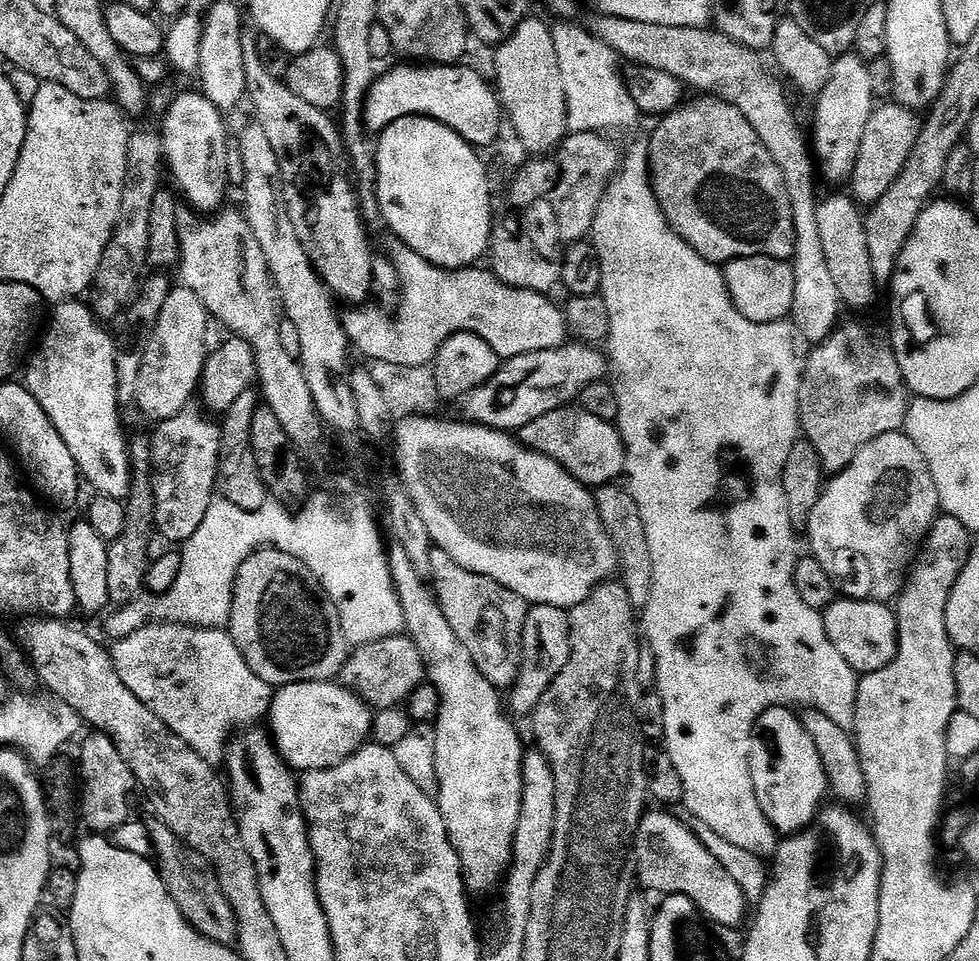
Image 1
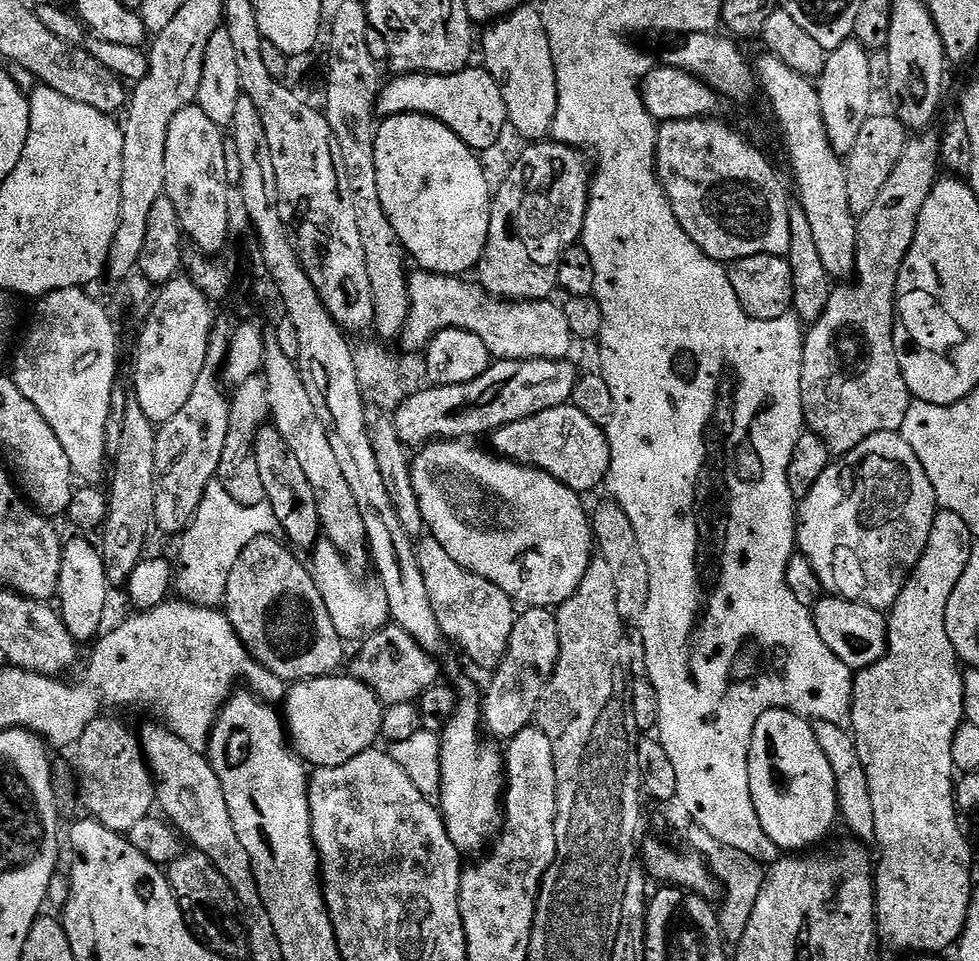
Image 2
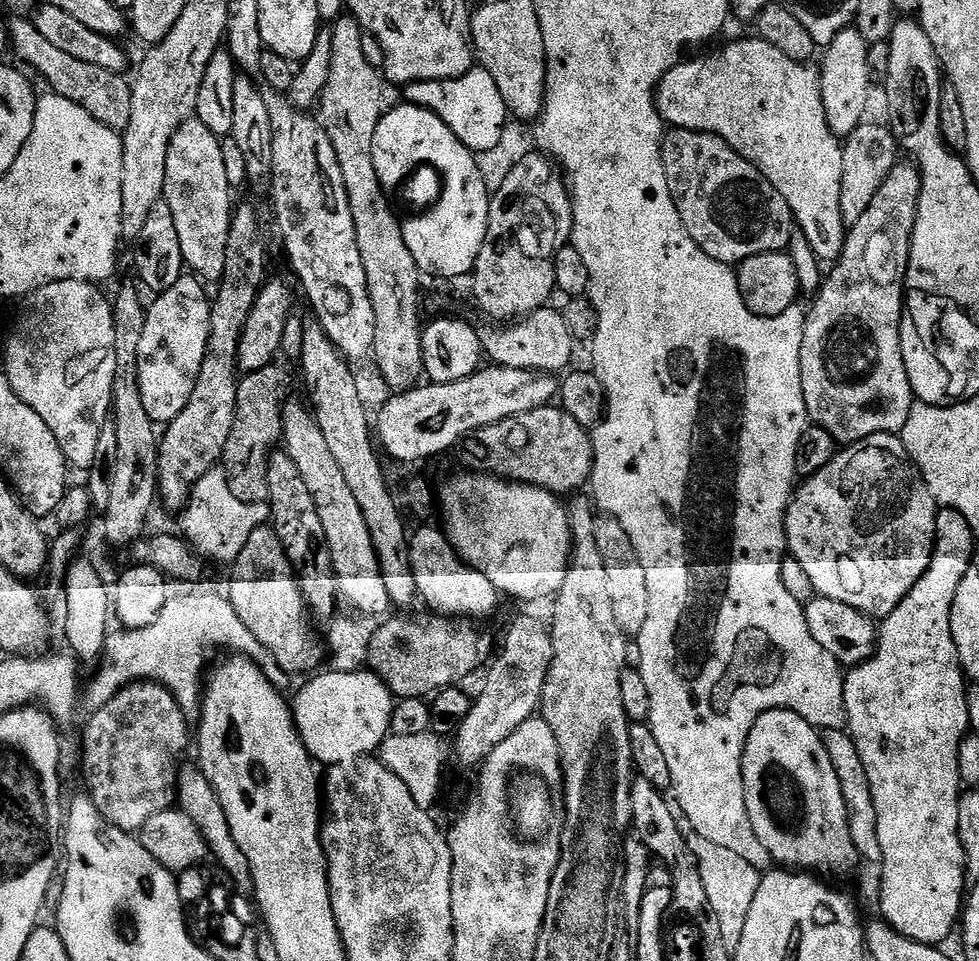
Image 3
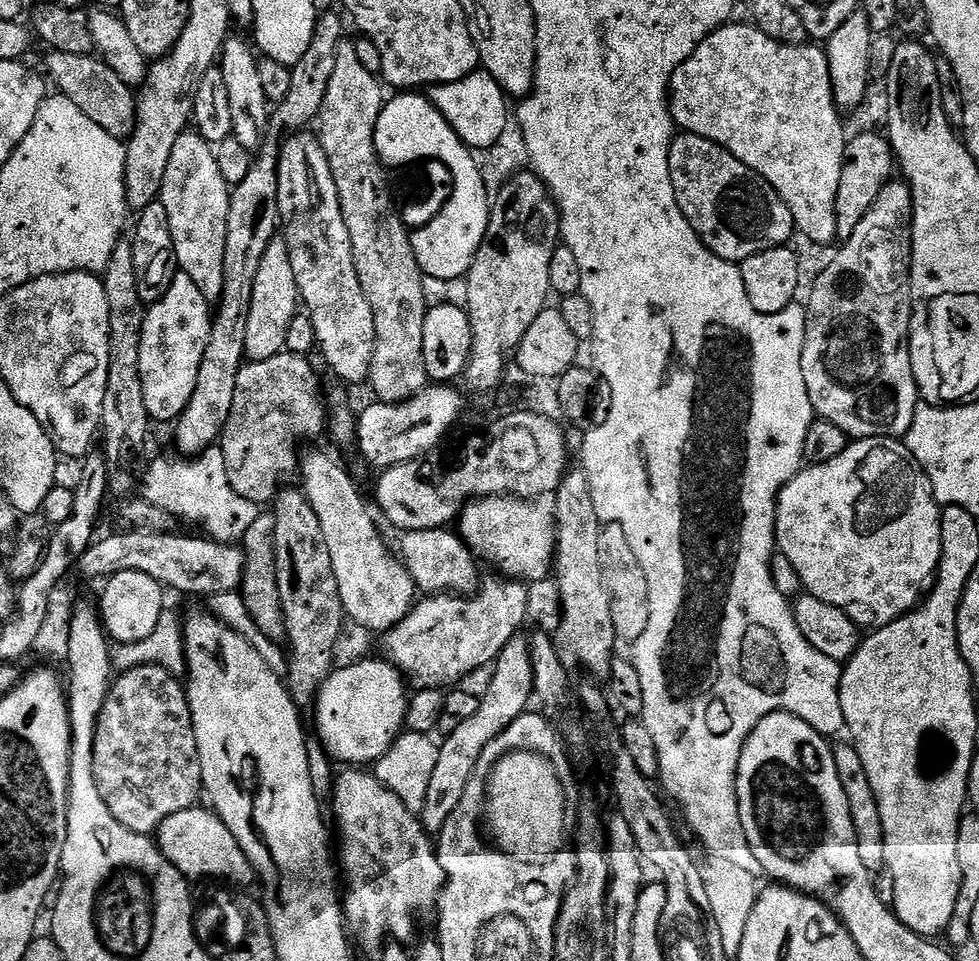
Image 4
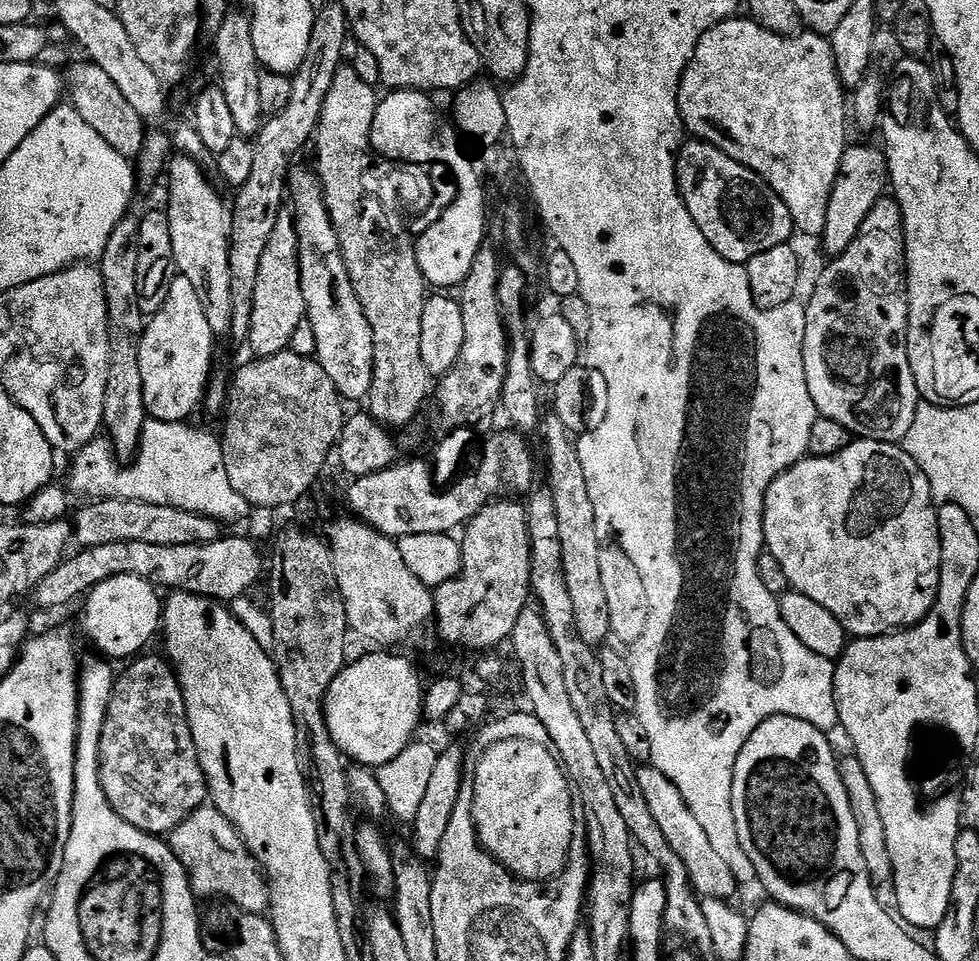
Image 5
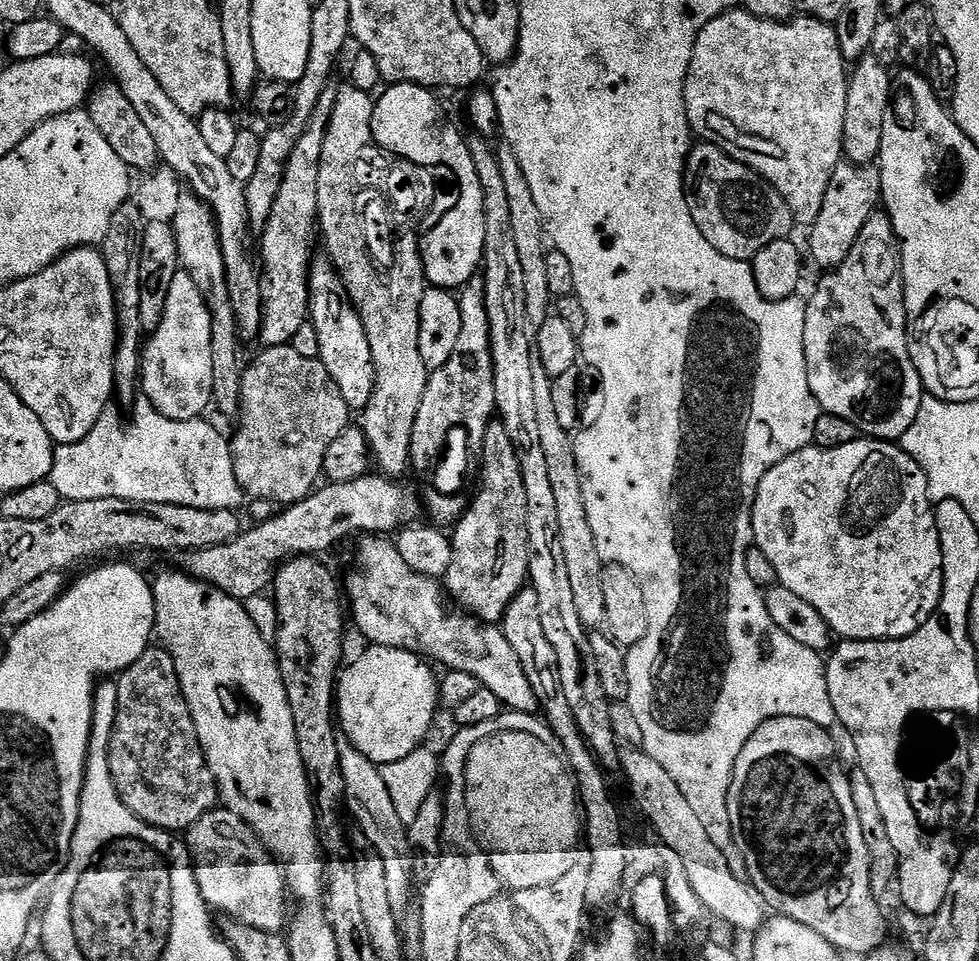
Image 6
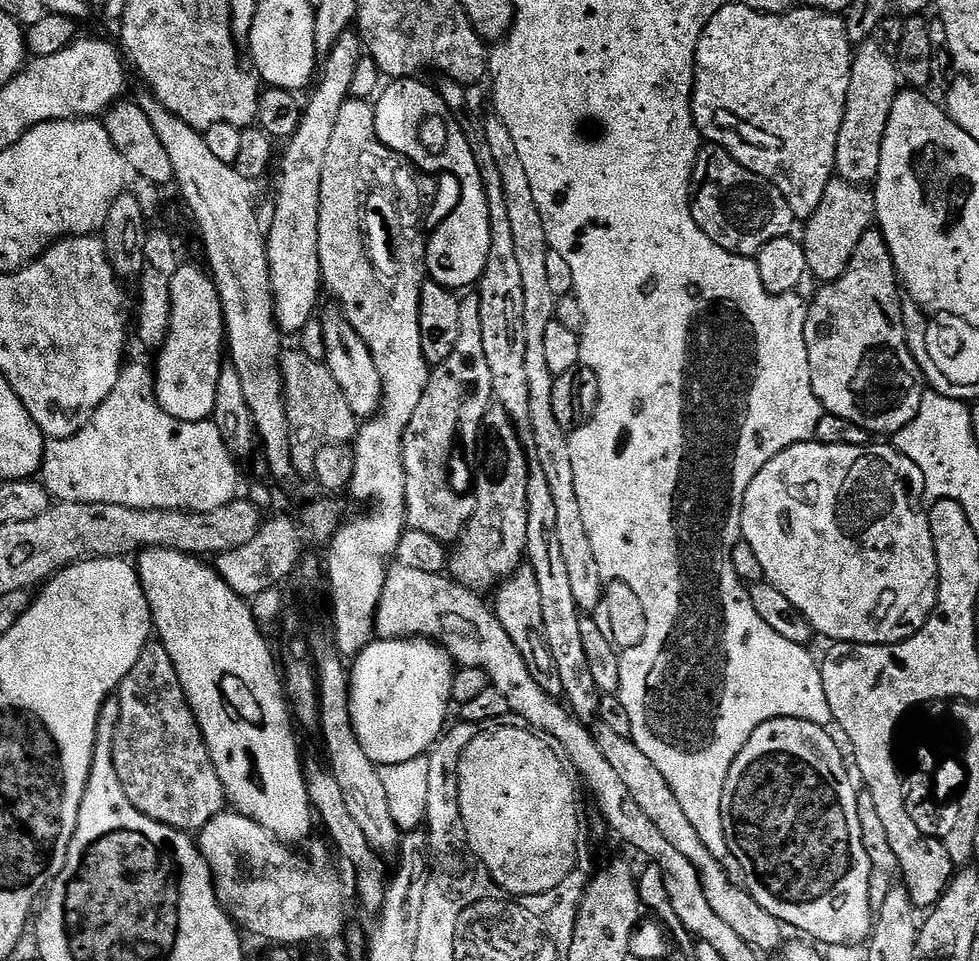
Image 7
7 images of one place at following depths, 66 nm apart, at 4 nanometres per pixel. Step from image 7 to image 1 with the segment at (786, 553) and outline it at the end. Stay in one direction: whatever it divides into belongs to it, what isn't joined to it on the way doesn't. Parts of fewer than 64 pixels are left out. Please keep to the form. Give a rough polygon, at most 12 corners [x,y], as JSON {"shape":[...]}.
{"shape":[[903,431],[825,483],[809,549],[847,599],[899,597],[941,512]]}

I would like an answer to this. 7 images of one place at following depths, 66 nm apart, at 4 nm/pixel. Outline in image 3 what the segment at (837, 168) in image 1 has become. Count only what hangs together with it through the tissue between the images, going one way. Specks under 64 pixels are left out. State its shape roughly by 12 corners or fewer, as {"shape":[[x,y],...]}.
{"shape":[[854,26],[820,65],[823,105],[836,136],[864,122],[869,48]]}

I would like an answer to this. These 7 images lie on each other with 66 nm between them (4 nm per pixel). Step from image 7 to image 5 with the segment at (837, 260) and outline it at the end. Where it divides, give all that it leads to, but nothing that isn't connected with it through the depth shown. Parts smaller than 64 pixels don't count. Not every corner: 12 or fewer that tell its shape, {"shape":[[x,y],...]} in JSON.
{"shape":[[879,147],[844,149],[822,243],[841,256],[890,188]]}

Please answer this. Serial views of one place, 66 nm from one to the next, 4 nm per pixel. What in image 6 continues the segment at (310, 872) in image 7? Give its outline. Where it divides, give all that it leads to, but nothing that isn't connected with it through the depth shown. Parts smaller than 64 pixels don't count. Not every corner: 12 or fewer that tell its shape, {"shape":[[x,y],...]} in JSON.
{"shape":[[217,806],[188,829],[213,913],[285,931],[288,880],[245,820]]}

